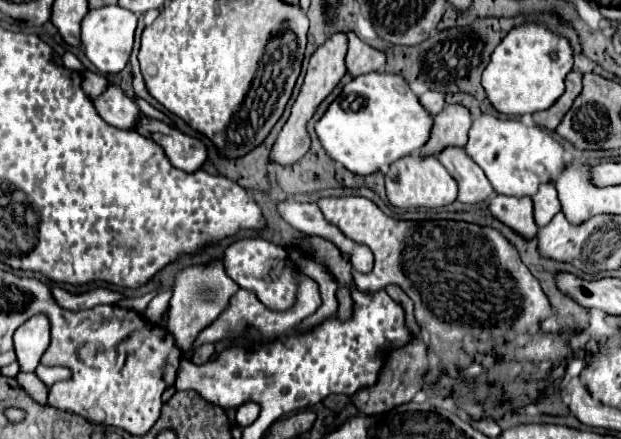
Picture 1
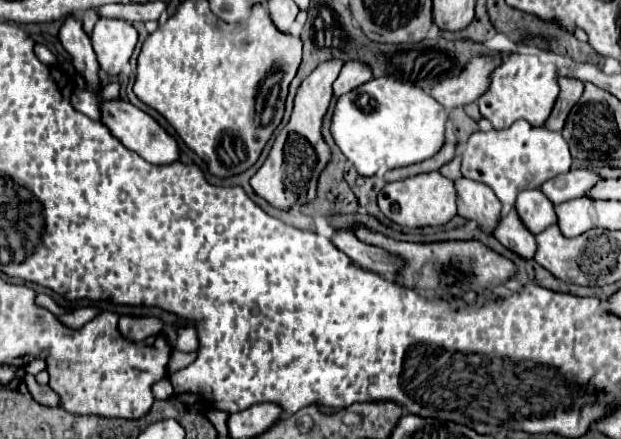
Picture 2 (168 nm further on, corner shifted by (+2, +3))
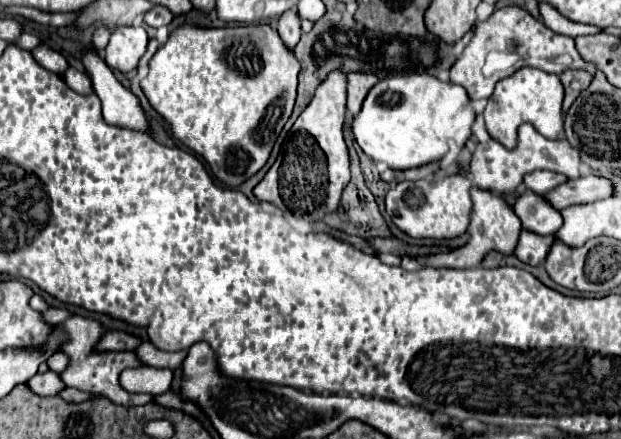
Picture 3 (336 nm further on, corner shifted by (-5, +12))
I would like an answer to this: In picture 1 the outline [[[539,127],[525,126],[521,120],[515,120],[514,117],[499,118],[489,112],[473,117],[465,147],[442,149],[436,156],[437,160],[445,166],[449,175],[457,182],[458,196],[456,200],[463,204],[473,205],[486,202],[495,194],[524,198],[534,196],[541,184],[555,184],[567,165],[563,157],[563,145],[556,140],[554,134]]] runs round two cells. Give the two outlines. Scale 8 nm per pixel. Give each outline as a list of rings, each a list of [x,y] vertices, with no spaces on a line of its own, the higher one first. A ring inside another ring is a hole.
[[[489,112],[473,117],[465,153],[481,168],[495,194],[524,198],[534,196],[541,184],[555,184],[566,168],[563,145],[540,126],[525,126],[514,117],[499,118]]]
[[[449,147],[442,149],[436,156],[445,166],[458,185],[459,200],[463,204],[481,204],[495,195],[495,189],[481,171],[481,168],[469,158],[464,148]]]

